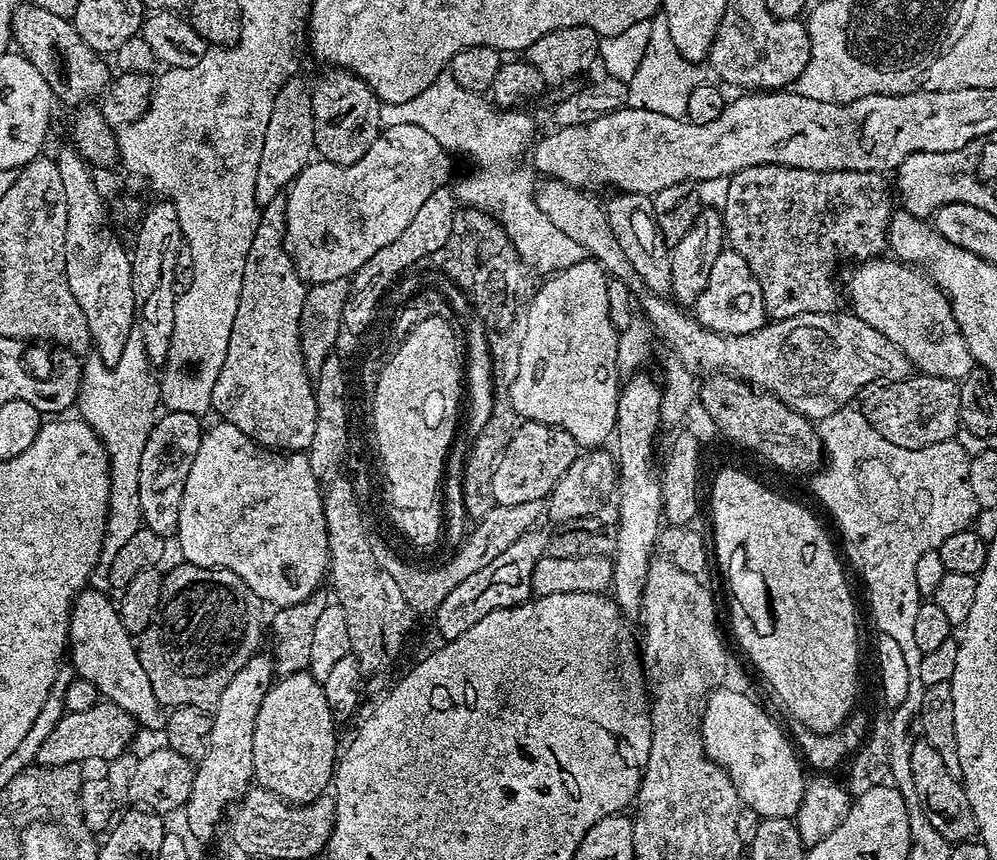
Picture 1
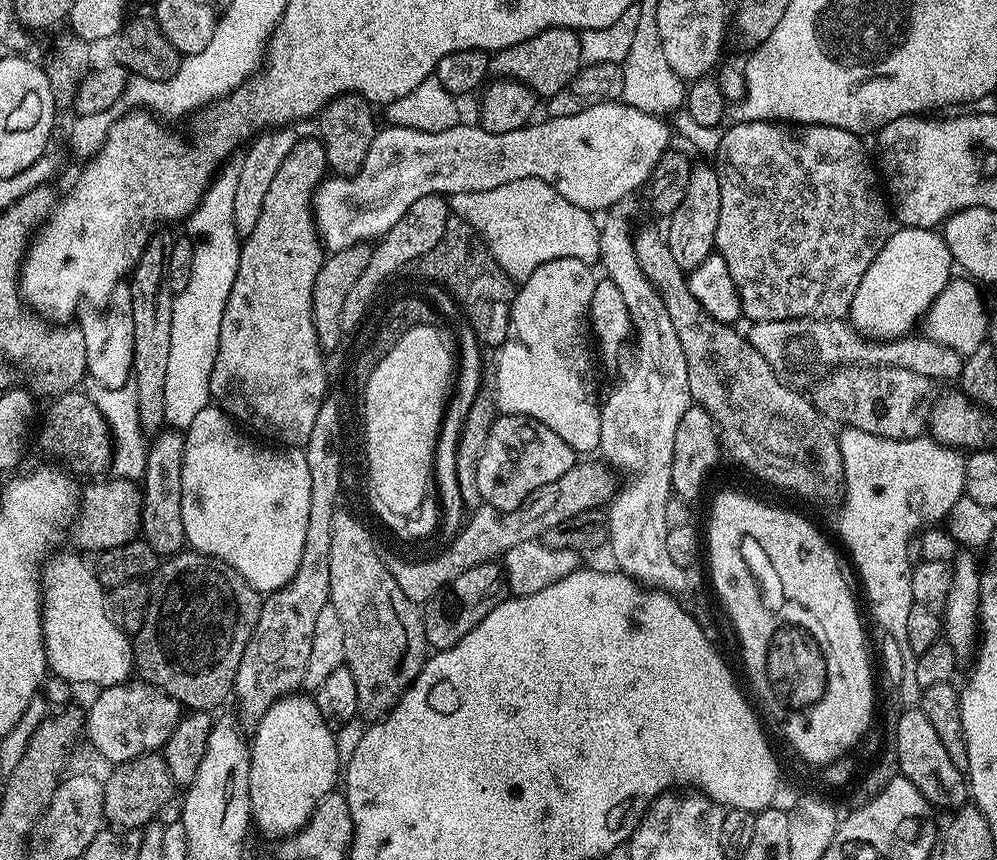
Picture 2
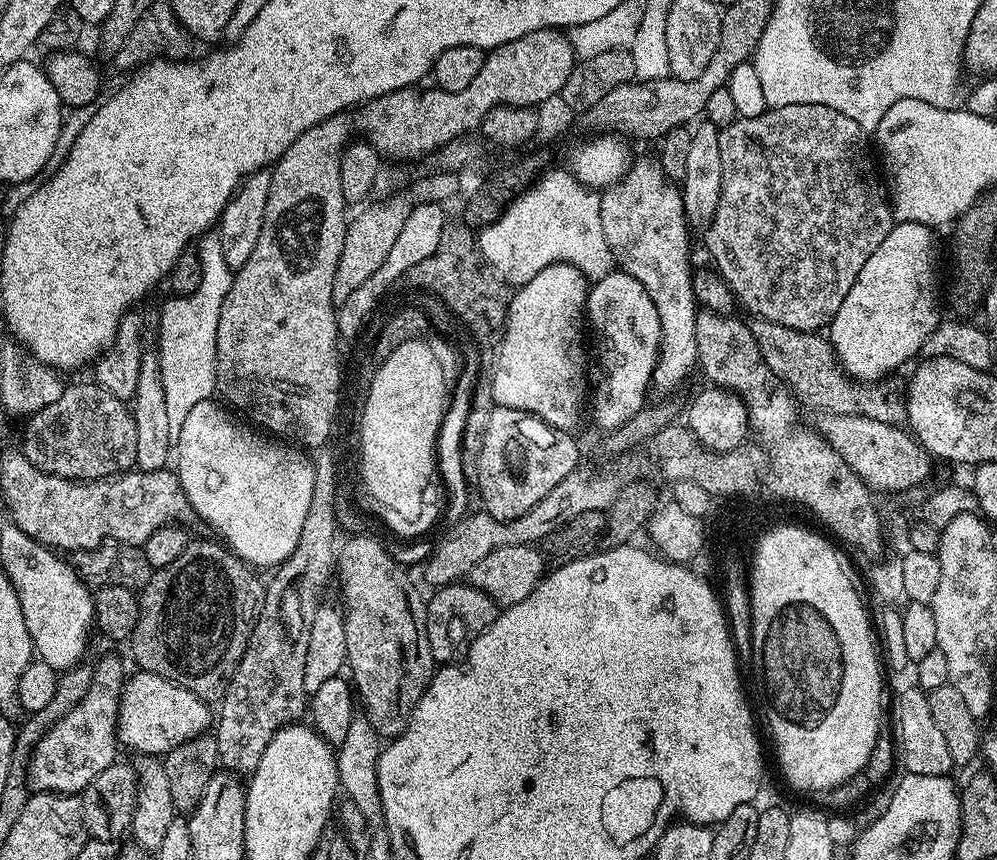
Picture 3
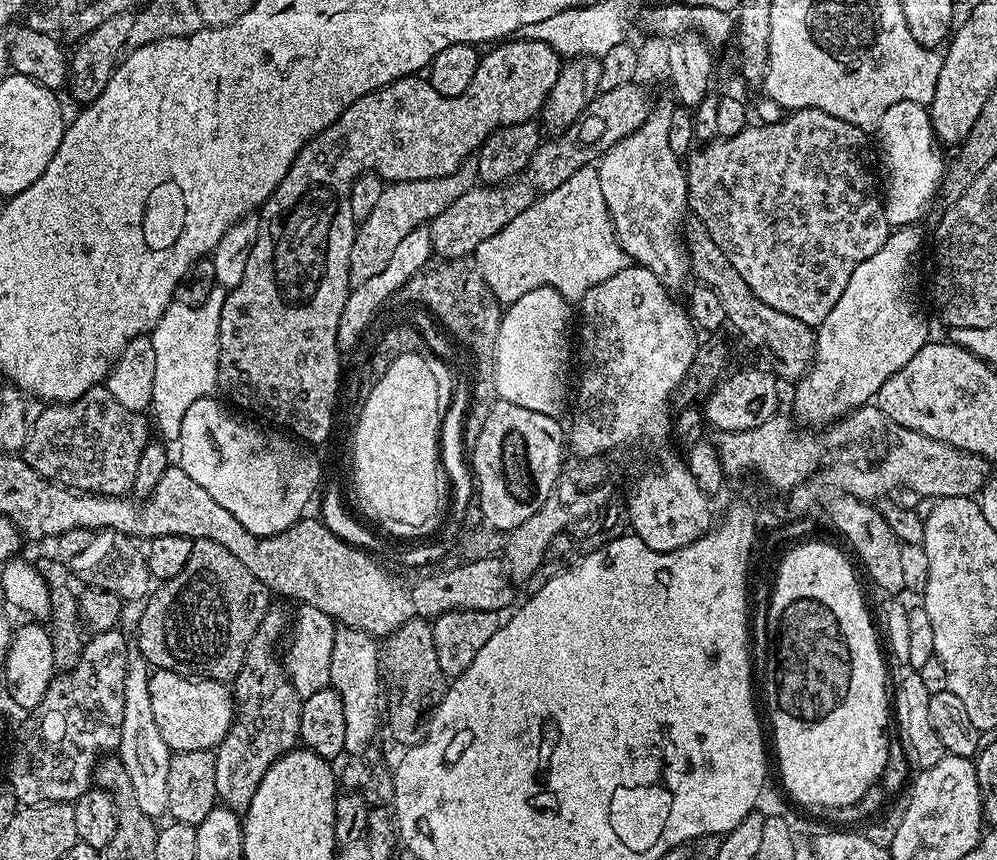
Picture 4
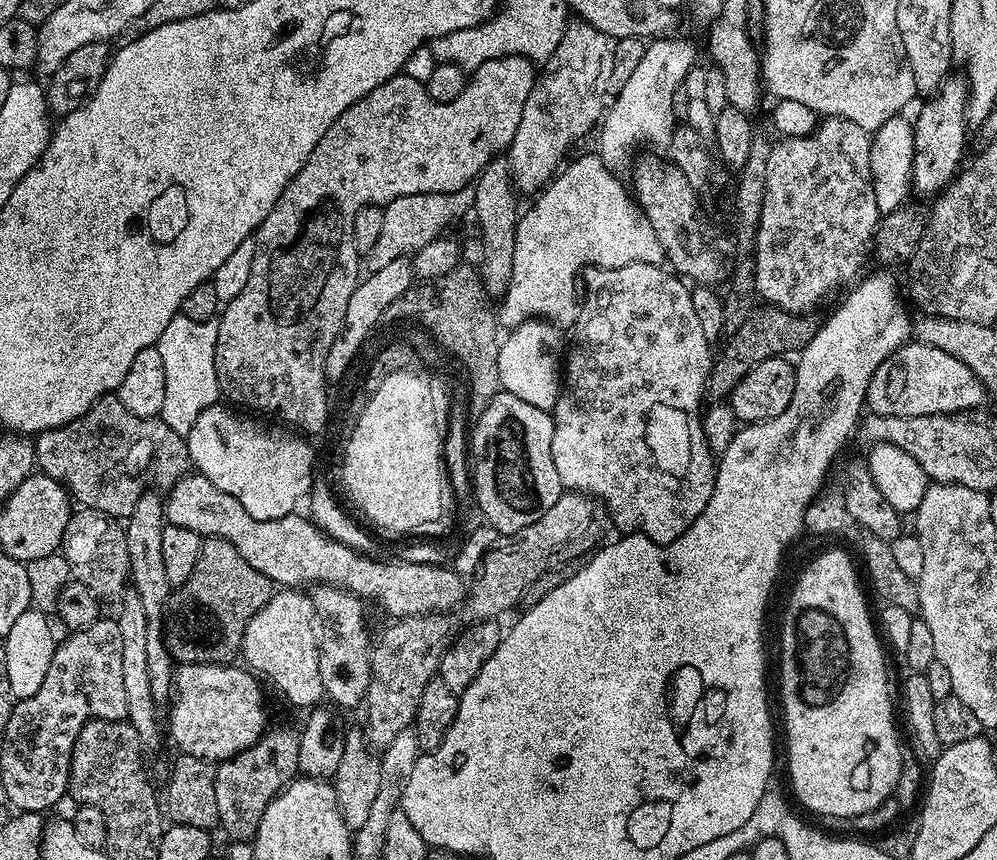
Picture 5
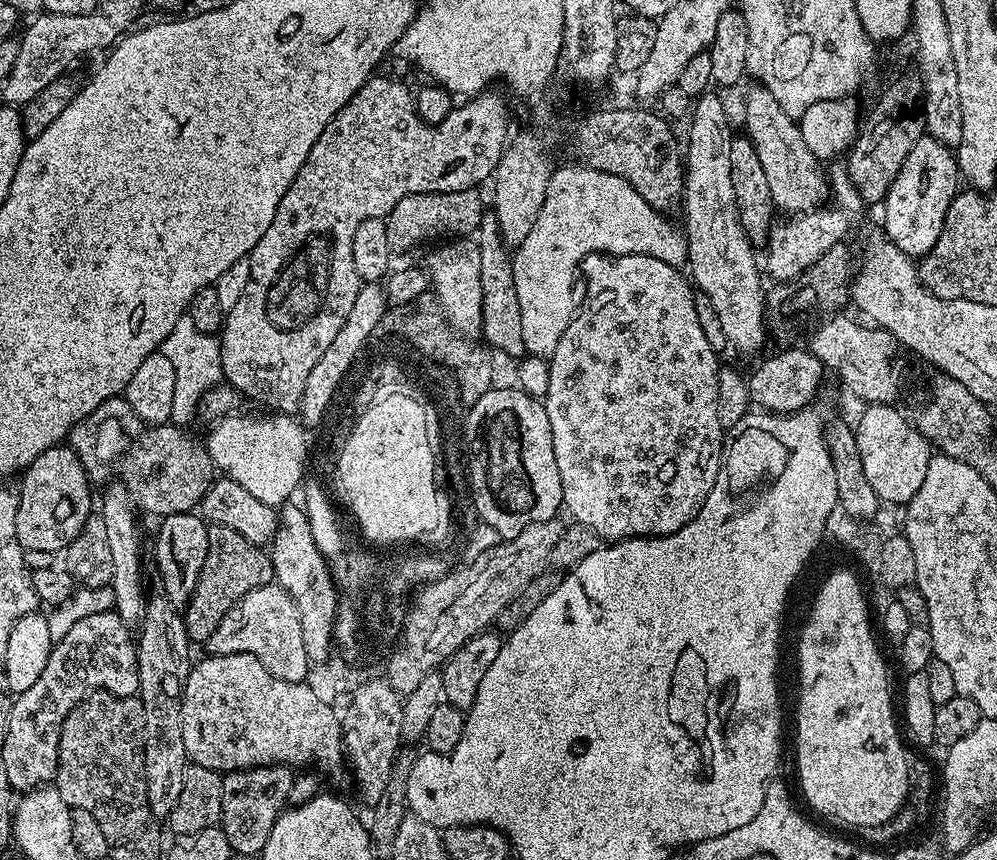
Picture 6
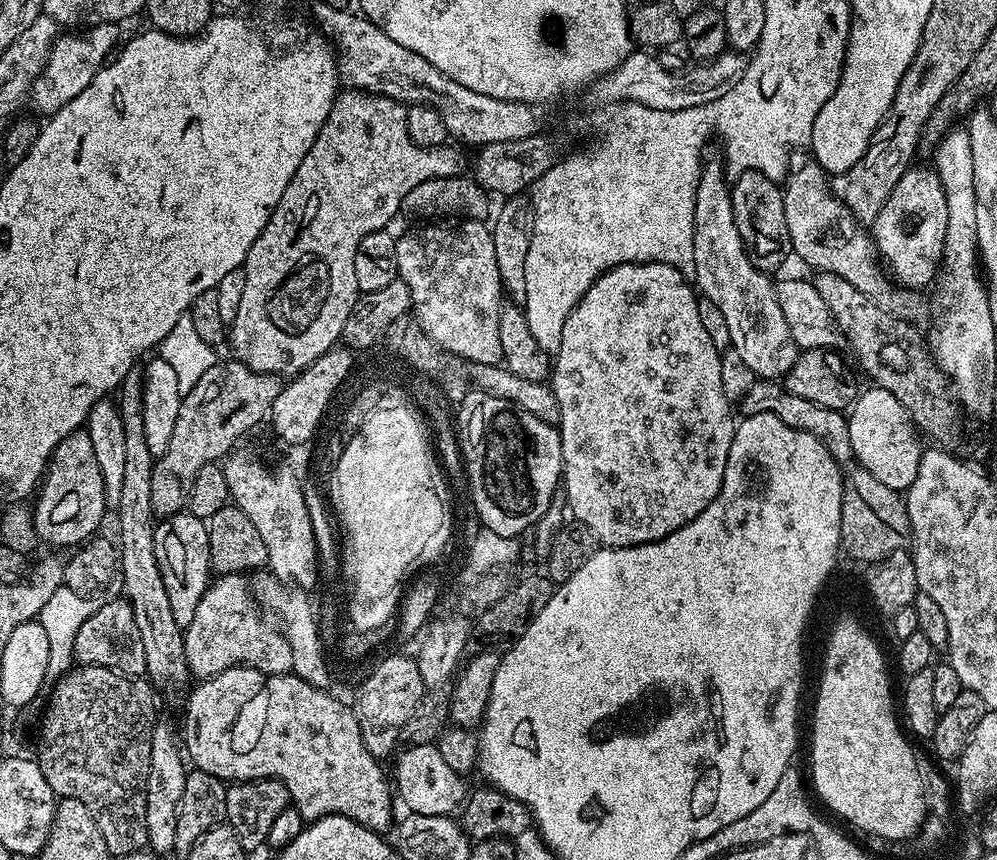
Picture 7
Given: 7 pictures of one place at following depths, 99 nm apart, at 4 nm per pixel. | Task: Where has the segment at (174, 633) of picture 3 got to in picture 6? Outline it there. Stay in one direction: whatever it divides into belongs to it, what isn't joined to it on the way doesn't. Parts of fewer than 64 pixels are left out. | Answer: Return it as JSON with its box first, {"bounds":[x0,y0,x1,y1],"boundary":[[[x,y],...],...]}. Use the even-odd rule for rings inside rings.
{"bounds":[182,527,273,642],"boundary":[[[209,527],[206,562],[202,562],[202,574],[194,586],[194,594],[183,605],[182,615],[189,641],[206,642],[218,630],[224,615],[250,590],[273,583],[272,561],[264,556],[257,545],[251,544],[242,534],[229,528]]]}

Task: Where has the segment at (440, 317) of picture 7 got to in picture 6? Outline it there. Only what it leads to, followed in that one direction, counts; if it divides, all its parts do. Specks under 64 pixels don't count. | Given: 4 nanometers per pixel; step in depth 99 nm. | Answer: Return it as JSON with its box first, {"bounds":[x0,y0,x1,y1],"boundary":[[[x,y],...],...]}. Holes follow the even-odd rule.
{"bounds":[426,238,483,338],"boundary":[[[456,238],[451,242],[444,242],[440,248],[428,260],[426,273],[430,281],[431,291],[436,291],[436,300],[444,307],[444,312],[448,315],[447,327],[455,335],[461,338],[476,338],[483,333],[482,326],[482,258],[478,256],[478,246],[475,239]]]}

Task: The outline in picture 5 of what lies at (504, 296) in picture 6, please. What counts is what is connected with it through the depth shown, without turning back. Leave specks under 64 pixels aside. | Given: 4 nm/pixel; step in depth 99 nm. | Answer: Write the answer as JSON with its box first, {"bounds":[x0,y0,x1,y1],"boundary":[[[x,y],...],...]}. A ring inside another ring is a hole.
{"bounds":[474,159,518,298],"boundary":[[[507,159],[491,160],[474,181],[474,217],[480,223],[480,232],[484,235],[480,240],[478,259],[484,264],[484,278],[491,289],[489,297],[492,298],[503,297],[504,291],[510,286],[518,219],[516,198],[518,199],[518,192],[513,187]]]}

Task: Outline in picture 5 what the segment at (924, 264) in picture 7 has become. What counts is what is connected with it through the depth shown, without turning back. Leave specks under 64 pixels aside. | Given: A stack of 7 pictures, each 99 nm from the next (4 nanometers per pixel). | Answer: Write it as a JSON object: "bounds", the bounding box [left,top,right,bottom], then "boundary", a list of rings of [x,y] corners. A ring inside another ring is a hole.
{"bounds":[911,74,968,197],"boundary":[[[952,74],[936,89],[934,95],[914,116],[914,162],[911,191],[920,196],[935,197],[956,179],[961,171],[964,143],[968,140],[968,82],[963,75]]]}

